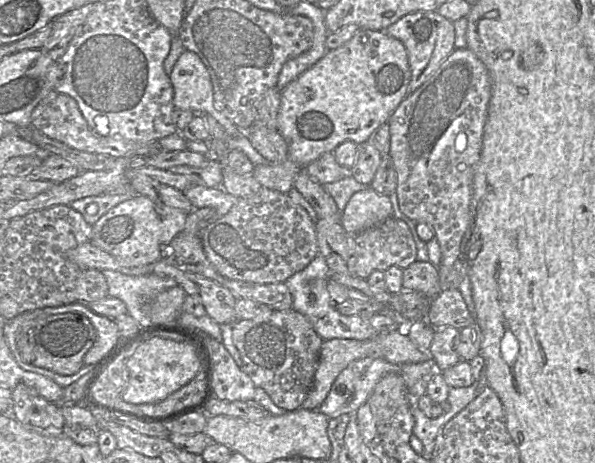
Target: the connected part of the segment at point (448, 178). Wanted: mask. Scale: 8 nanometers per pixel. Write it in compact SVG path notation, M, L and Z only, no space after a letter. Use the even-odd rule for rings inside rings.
M467 47L455 48L419 88L406 95L388 120L389 155L397 174L399 207L415 224L425 222L433 228L441 250L438 272L442 289L460 255L462 238L469 225L473 177L480 159L490 97L491 82L485 65Z

